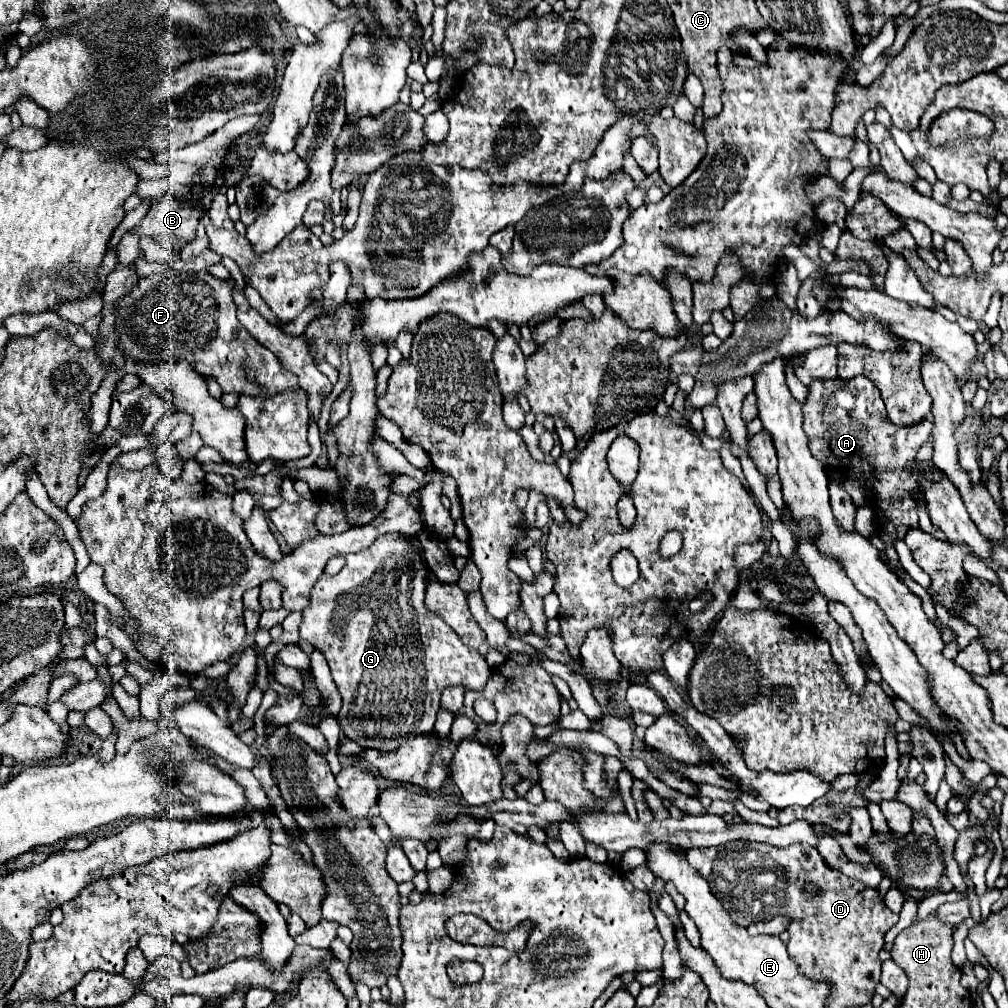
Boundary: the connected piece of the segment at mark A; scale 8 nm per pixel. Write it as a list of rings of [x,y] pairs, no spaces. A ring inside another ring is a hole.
[[[828,379],[808,385],[804,431],[810,439],[812,455],[826,467],[828,473],[854,473],[866,481],[870,507],[878,517],[876,535],[884,541],[884,545],[894,545],[894,541],[904,539],[908,529],[920,529],[916,513],[916,497],[924,499],[924,493],[918,487],[920,479],[922,475],[940,475],[932,461],[912,467],[920,447],[932,433],[930,419],[922,419],[910,427],[898,427],[888,419],[882,395],[870,379]]]

